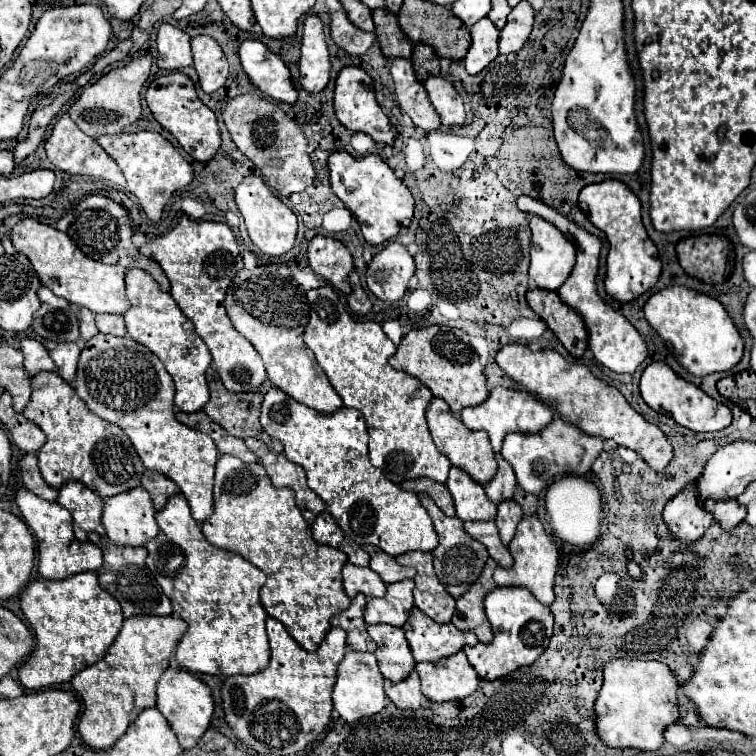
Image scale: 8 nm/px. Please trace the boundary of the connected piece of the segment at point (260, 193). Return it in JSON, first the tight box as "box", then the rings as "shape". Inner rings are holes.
{"box":[236,175,296,257],"shape":[[[248,175],[236,189],[236,205],[244,217],[252,243],[266,255],[278,257],[292,249],[296,239],[296,215],[268,189],[258,175]]]}

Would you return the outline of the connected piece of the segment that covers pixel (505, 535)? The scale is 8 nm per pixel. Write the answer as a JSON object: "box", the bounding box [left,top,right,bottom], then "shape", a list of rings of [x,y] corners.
{"box":[496,501,522,545],"shape":[[[502,501],[498,505],[498,515],[496,515],[496,527],[500,531],[500,539],[504,545],[512,541],[516,535],[516,527],[522,521],[522,509],[516,501]]]}

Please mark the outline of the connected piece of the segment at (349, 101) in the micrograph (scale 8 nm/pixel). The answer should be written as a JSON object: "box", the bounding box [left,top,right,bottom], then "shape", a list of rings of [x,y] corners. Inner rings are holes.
{"box":[334,67,394,145],"shape":[[[344,67],[338,73],[336,87],[334,87],[334,111],[336,111],[338,121],[346,129],[350,129],[350,131],[362,131],[362,133],[370,135],[380,145],[392,145],[394,143],[394,135],[390,131],[388,117],[384,115],[384,111],[376,103],[374,89],[372,89],[372,81],[370,81],[370,77],[368,77],[368,73],[364,69]]]}

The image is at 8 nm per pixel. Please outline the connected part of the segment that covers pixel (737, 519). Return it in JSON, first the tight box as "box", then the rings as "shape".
{"box":[702,499,746,531],"shape":[[[708,499],[702,503],[706,511],[710,511],[714,515],[714,521],[724,529],[724,531],[732,531],[736,525],[740,525],[746,517],[746,509],[742,509],[742,505],[738,505],[736,499],[728,499],[728,501],[714,501]]]}

